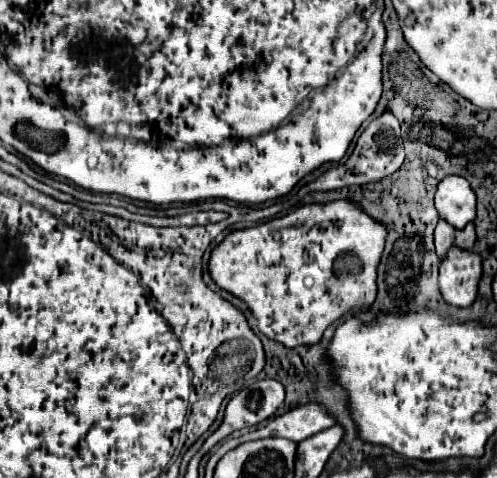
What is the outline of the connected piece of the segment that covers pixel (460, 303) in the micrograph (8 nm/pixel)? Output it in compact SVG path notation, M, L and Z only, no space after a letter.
M449 252L439 266L439 292L449 306L469 308L477 298L481 258L475 252Z

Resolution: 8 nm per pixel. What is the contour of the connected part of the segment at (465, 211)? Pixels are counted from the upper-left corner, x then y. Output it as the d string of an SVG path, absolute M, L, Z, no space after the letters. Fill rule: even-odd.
M447 176L439 182L435 192L435 208L441 220L455 228L475 220L475 196L469 182L461 176Z

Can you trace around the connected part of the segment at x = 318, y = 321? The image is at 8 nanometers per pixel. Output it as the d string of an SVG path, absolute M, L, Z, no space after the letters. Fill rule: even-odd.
M333 200L327 204L308 203L279 218L273 218L251 228L229 232L209 256L211 280L243 300L257 320L259 330L283 344L285 348L313 346L321 340L325 328L339 320L345 312L367 310L377 296L377 266L385 248L387 228L373 220L353 200Z

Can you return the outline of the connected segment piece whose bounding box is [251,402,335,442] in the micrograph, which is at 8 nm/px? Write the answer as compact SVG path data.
M307 402L307 404L295 406L293 410L281 414L281 416L275 416L261 430L257 428L255 432L251 432L251 440L257 440L259 436L263 436L263 438L283 436L293 442L301 442L333 424L335 424L335 418L321 404Z

